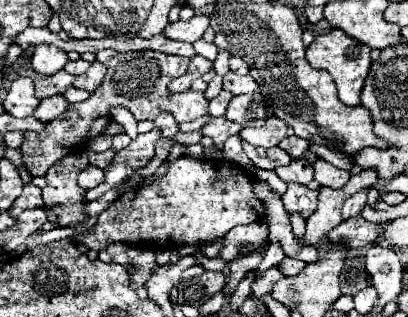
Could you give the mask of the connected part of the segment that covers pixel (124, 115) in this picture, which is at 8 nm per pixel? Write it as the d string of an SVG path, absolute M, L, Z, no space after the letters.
M116 107L110 110L113 120L120 123L126 134L133 140L139 134L137 130L137 121L134 116L124 107Z

